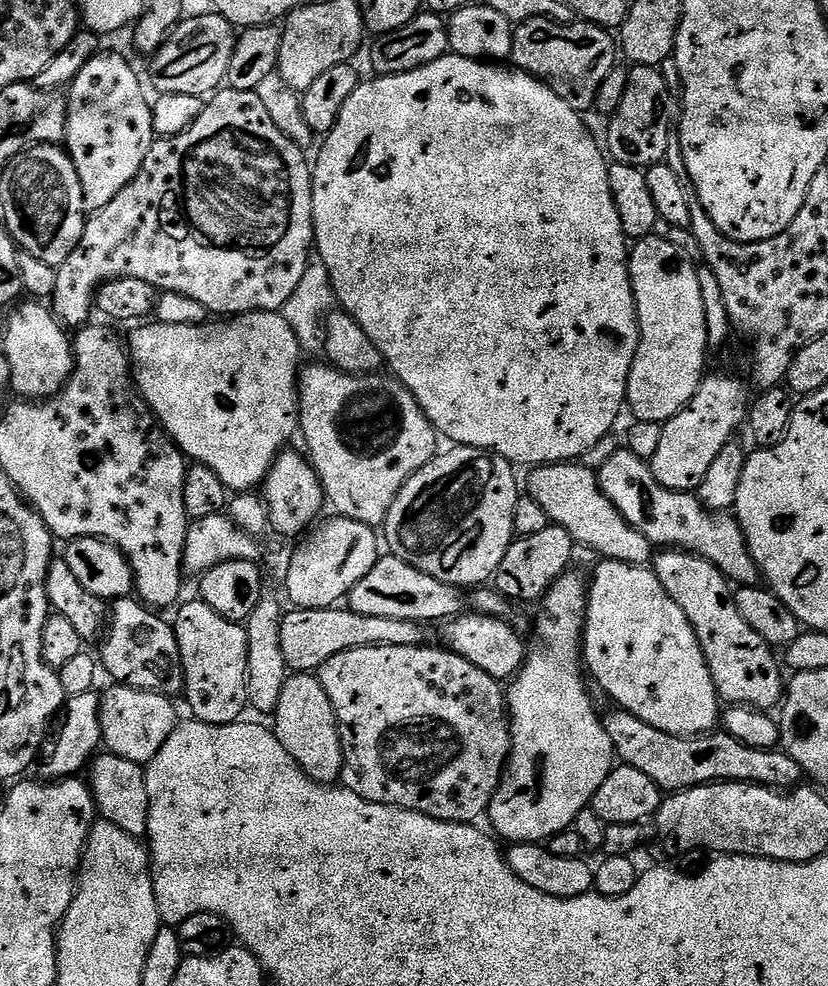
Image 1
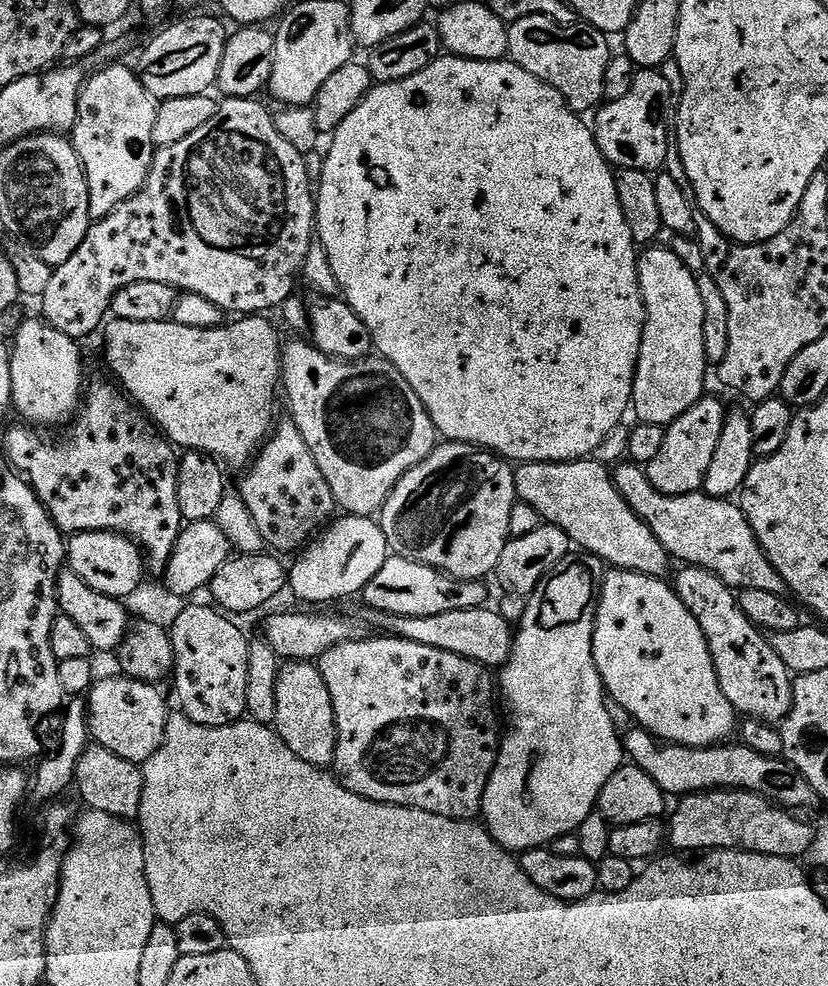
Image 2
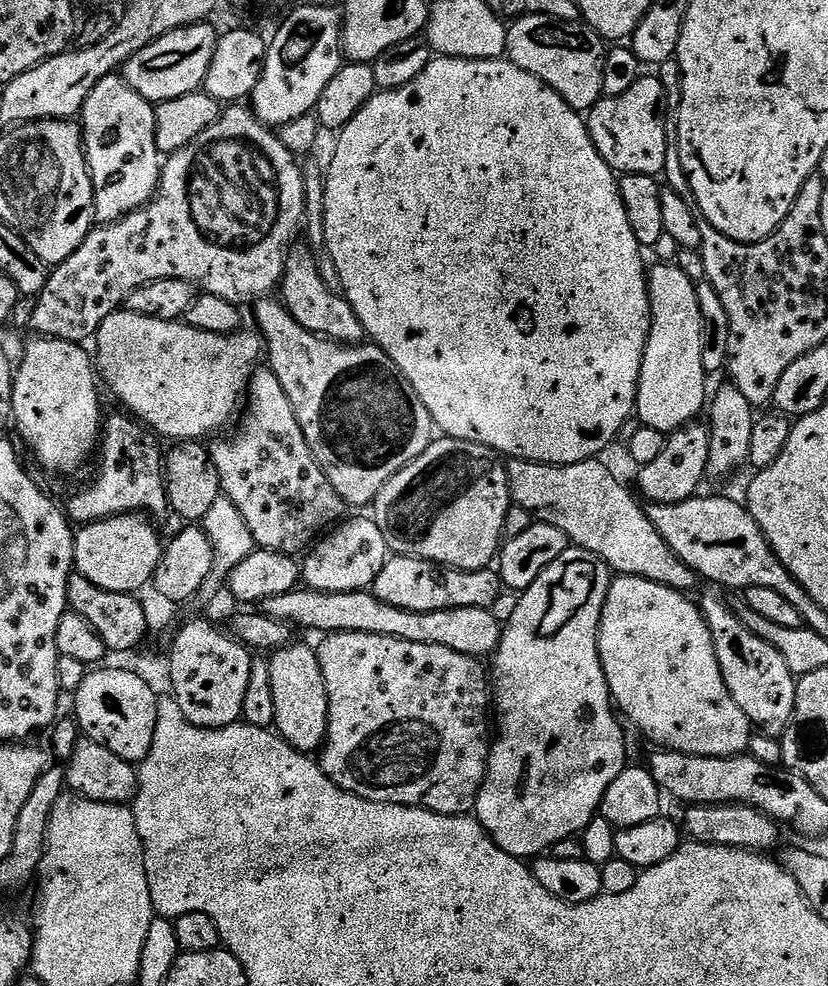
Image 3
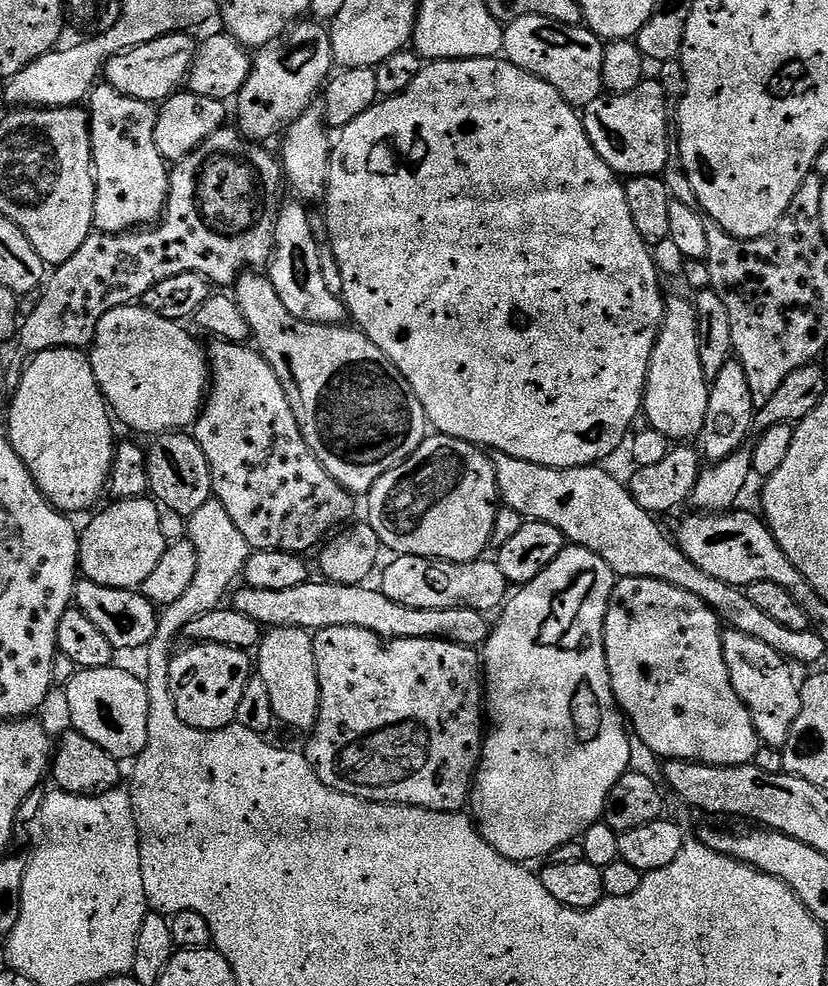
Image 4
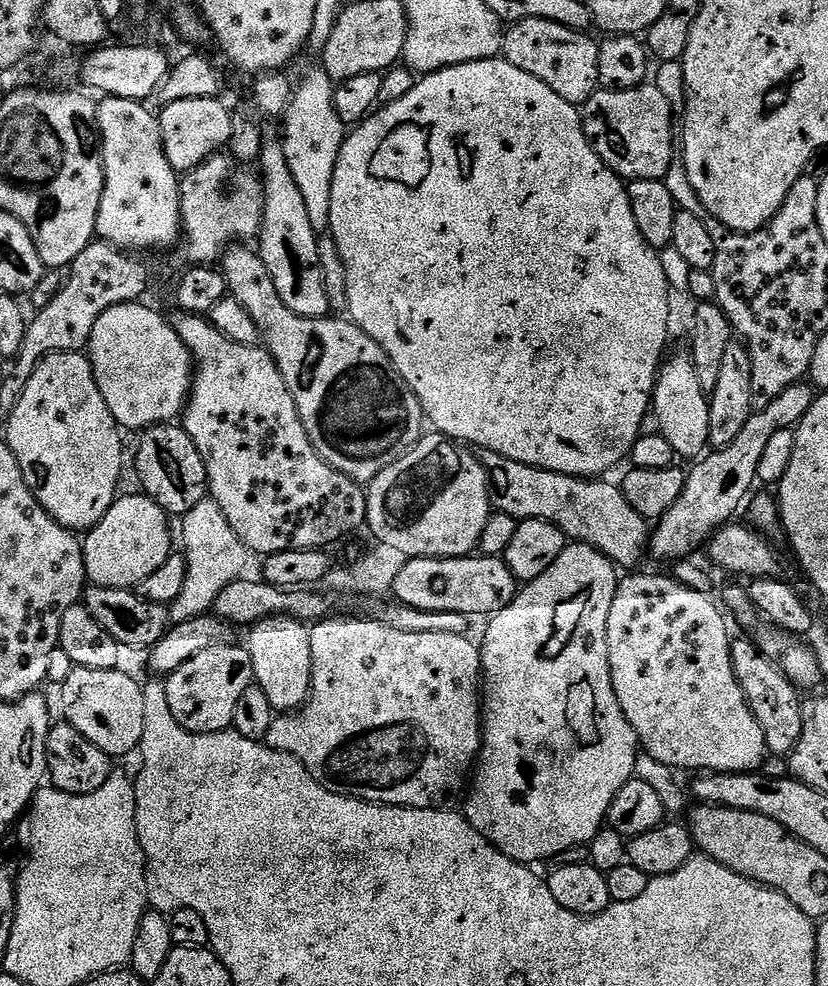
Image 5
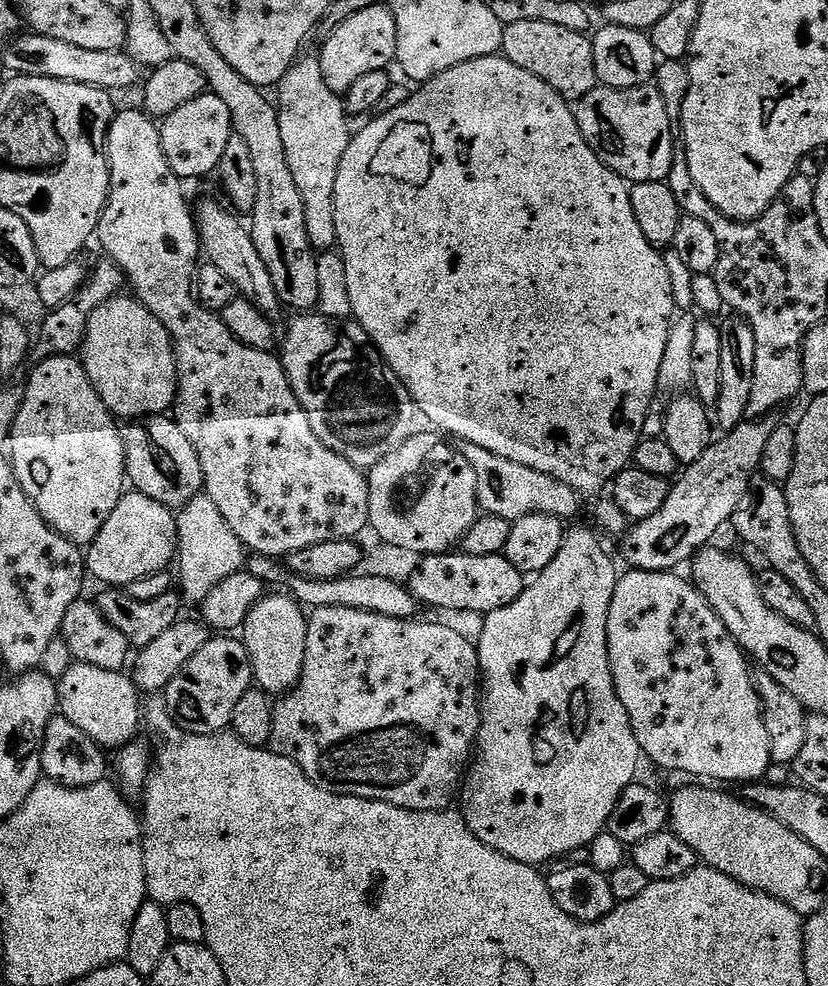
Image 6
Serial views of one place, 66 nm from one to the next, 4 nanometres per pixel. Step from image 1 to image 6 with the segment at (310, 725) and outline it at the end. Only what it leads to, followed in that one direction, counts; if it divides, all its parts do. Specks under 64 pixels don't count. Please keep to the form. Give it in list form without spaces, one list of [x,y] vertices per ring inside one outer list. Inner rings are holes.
[[[266,594],[250,610],[242,629],[242,643],[252,663],[252,675],[259,691],[269,694],[283,694],[292,691],[300,681],[302,666],[306,662],[306,634],[308,616],[305,609],[288,594]]]

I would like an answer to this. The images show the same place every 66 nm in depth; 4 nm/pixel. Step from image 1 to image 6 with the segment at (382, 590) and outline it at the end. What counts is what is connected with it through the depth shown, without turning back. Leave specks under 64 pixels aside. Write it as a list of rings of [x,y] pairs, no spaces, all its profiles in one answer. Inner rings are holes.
[[[452,550],[447,554],[426,556],[406,586],[412,592],[417,605],[429,604],[432,608],[441,608],[444,612],[480,612],[487,614],[513,604],[524,593],[525,573],[518,571],[503,554],[474,558],[463,550]]]

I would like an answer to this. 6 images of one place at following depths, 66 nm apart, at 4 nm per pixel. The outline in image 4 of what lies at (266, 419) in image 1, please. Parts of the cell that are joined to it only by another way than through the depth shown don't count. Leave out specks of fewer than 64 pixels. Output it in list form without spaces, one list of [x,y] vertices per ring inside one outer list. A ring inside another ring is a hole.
[[[136,304],[110,310],[110,314],[98,322],[96,337],[90,345],[92,369],[104,401],[119,423],[121,420],[136,432],[151,434],[188,430],[195,425],[210,391],[210,365],[205,345],[200,345],[184,328],[187,327]]]

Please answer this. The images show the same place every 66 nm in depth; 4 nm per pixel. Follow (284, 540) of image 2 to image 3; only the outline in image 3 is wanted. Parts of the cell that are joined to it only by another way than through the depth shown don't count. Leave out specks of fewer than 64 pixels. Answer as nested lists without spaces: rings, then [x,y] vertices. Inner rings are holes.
[[[271,370],[253,372],[243,416],[239,421],[240,429],[233,440],[217,439],[217,444],[210,448],[214,470],[218,470],[221,493],[230,502],[234,502],[238,514],[242,514],[242,518],[246,520],[246,526],[250,526],[250,534],[257,549],[296,556],[300,551],[303,553],[311,549],[344,516],[344,499],[340,497],[338,490],[334,490],[330,478],[326,478],[322,466],[314,458],[306,442],[306,434],[302,434],[302,426],[298,426],[298,418],[290,406],[290,398],[286,398],[282,382],[278,382]]]

